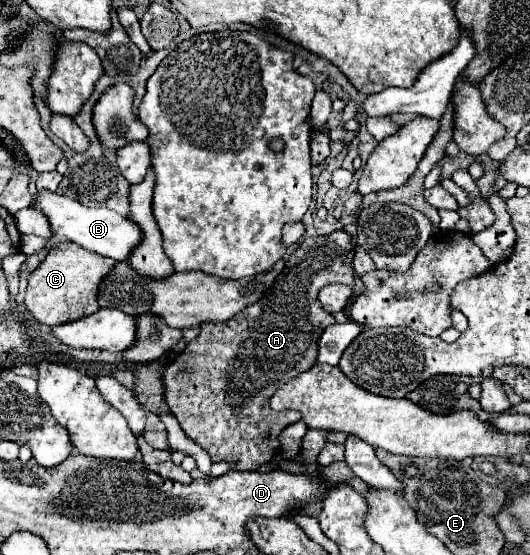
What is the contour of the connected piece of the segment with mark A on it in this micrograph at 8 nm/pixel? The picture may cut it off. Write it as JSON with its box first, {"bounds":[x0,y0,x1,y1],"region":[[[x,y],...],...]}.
{"bounds":[162,231,354,471],"region":[[[334,231],[334,233],[326,235],[326,237],[320,237],[320,235],[316,235],[316,237],[306,237],[306,239],[298,245],[298,249],[294,249],[292,255],[286,259],[284,271],[282,271],[280,277],[272,283],[272,287],[268,289],[268,293],[266,293],[262,299],[258,299],[258,303],[244,307],[244,311],[240,311],[240,313],[238,313],[236,317],[232,317],[228,323],[202,323],[202,325],[200,325],[200,333],[198,333],[198,335],[186,345],[186,349],[164,369],[164,375],[162,375],[162,381],[164,381],[164,399],[166,399],[168,407],[170,407],[170,413],[178,419],[182,431],[184,431],[192,441],[196,441],[196,443],[212,457],[214,463],[220,463],[220,461],[236,461],[236,465],[234,465],[236,471],[256,471],[260,465],[268,463],[272,457],[278,455],[278,451],[280,451],[280,433],[282,433],[288,425],[298,423],[298,421],[300,421],[300,413],[298,413],[298,411],[282,411],[282,413],[272,411],[270,405],[268,405],[268,401],[270,401],[270,397],[280,389],[280,385],[288,383],[292,377],[300,375],[302,371],[308,371],[308,369],[316,363],[318,339],[320,339],[320,335],[322,335],[322,329],[326,329],[328,325],[336,323],[334,317],[322,309],[322,305],[320,305],[320,301],[318,301],[318,291],[320,291],[324,285],[328,285],[328,283],[344,283],[344,285],[350,285],[350,287],[354,285],[352,251],[354,251],[354,245],[352,245],[352,241],[350,241],[350,235],[344,233],[344,231]]]}

